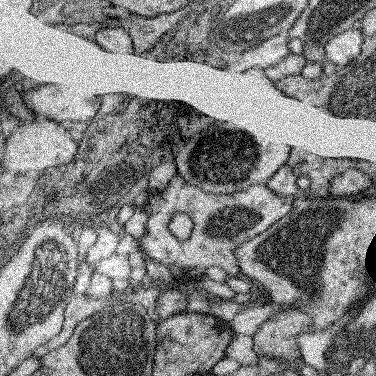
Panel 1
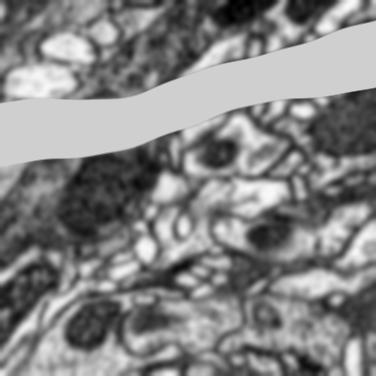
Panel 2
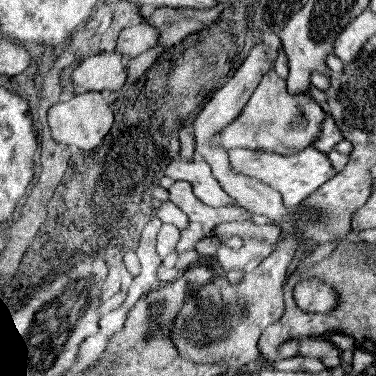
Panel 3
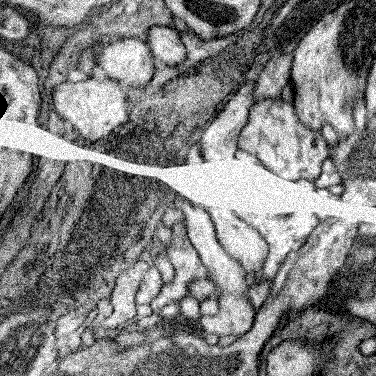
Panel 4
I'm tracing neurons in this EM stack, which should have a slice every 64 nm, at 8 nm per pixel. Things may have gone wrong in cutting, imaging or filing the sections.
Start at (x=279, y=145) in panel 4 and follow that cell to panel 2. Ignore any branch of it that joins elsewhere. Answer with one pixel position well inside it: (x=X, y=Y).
(x=236, y=152)

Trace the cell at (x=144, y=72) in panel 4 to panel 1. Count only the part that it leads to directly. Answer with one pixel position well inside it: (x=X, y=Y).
(x=71, y=101)

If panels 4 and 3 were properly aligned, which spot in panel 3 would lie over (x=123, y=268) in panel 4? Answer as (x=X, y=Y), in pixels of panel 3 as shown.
(x=141, y=226)

